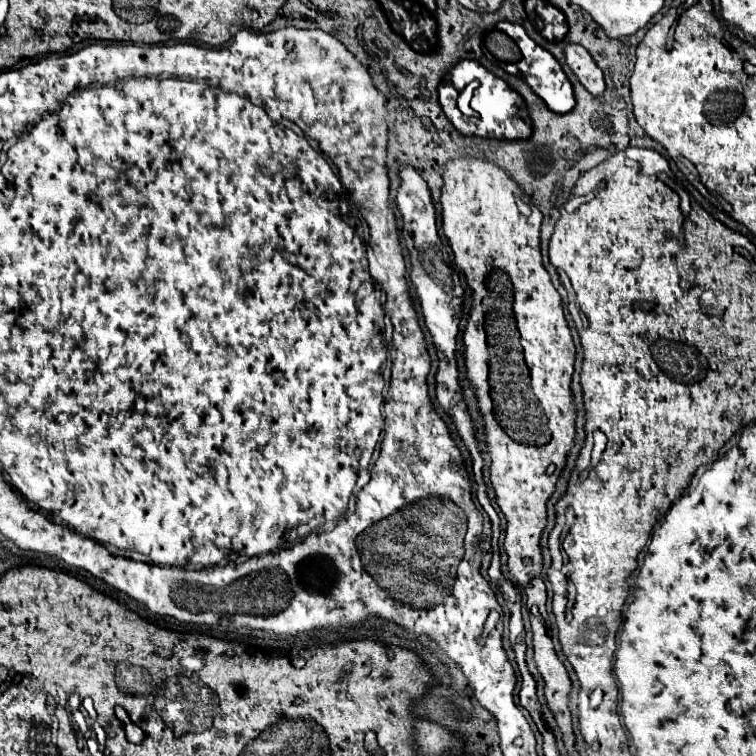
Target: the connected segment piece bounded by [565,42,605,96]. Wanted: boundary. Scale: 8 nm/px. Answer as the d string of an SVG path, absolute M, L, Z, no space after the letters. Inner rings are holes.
M567 42L565 44L565 58L567 58L567 66L575 72L575 76L579 78L579 82L591 94L595 94L595 96L603 94L603 90L605 90L603 72L599 70L599 66L591 58L591 54L581 44Z

